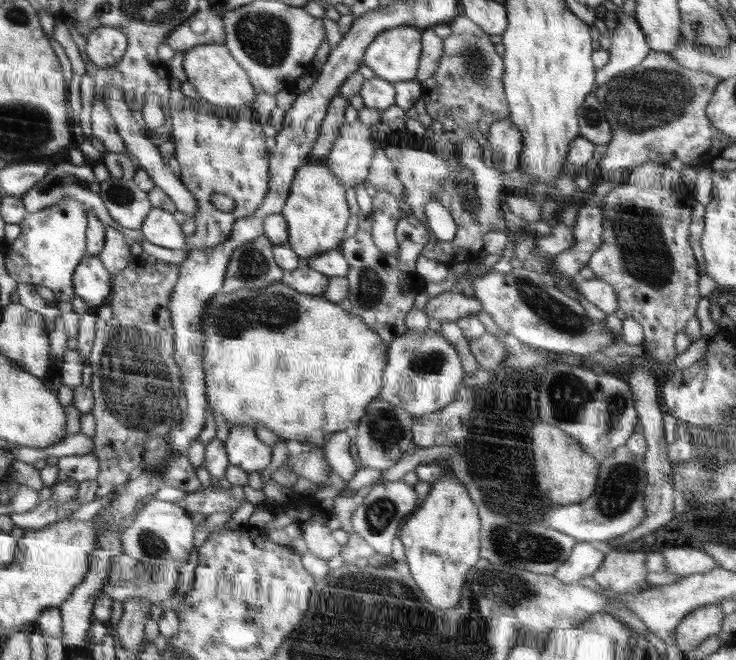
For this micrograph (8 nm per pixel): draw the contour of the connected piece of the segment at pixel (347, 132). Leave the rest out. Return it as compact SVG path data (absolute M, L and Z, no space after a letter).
M356 120L354 122L345 122L340 127L338 138L332 145L330 155L327 157L327 167L346 190L362 184L365 176L368 176L370 165L374 159L373 149L375 144L380 149L384 149L388 144L387 138L390 132L390 126L382 122L367 125Z

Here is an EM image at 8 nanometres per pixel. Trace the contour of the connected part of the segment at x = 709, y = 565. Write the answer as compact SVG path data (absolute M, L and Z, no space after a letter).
M684 544L684 546L676 546L676 548L666 548L662 554L668 563L666 572L678 574L680 578L702 574L719 566L712 556L694 545Z

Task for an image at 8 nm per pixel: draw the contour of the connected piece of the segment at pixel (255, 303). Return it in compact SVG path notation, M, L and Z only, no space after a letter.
M281 280L258 290L237 290L236 292L219 292L205 306L203 313L204 344L204 382L206 382L206 410L212 410L214 422L224 422L228 428L232 426L246 426L250 430L256 430L257 426L265 426L280 441L298 440L312 446L322 447L326 439L332 433L346 431L354 422L359 423L366 415L367 406L380 395L382 389L382 373L386 367L386 346L380 335L369 328L367 324L356 314L342 309L338 303L330 302L324 296L302 294L292 287L286 286Z

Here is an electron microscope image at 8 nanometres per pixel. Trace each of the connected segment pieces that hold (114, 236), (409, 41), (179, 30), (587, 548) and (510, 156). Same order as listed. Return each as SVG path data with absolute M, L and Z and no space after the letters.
M105 227L105 243L103 249L97 254L97 257L103 261L112 274L122 272L132 259L130 245L126 243L126 238L116 228Z
M398 26L381 32L366 47L362 64L384 80L395 83L417 75L424 29Z
M209 8L199 9L164 39L165 44L174 51L180 50L183 53L198 45L224 45L224 41L224 22Z
M575 543L568 560L560 565L554 575L564 584L578 584L580 578L590 576L602 566L607 550L596 543Z
M509 118L496 121L489 128L489 142L495 159L495 168L503 173L519 168L523 134Z

